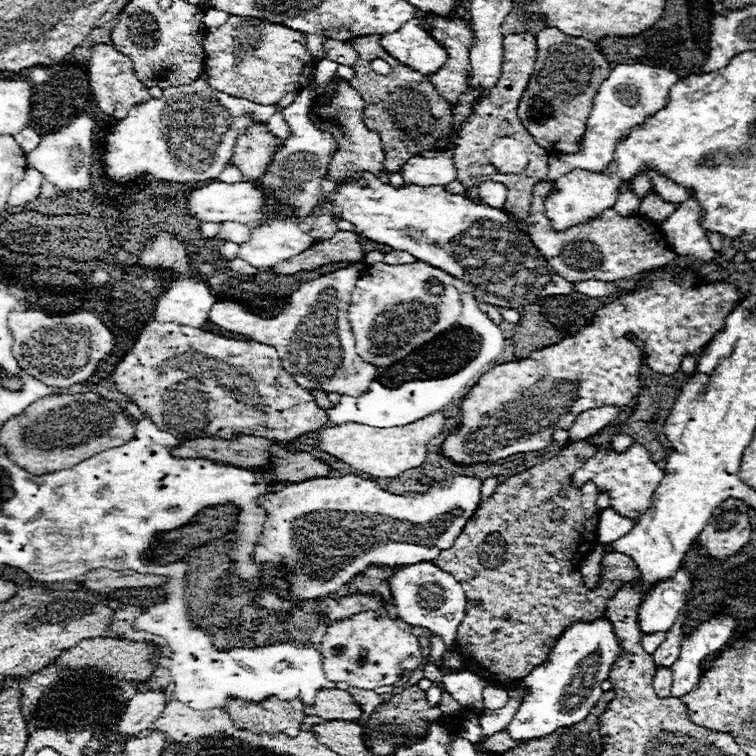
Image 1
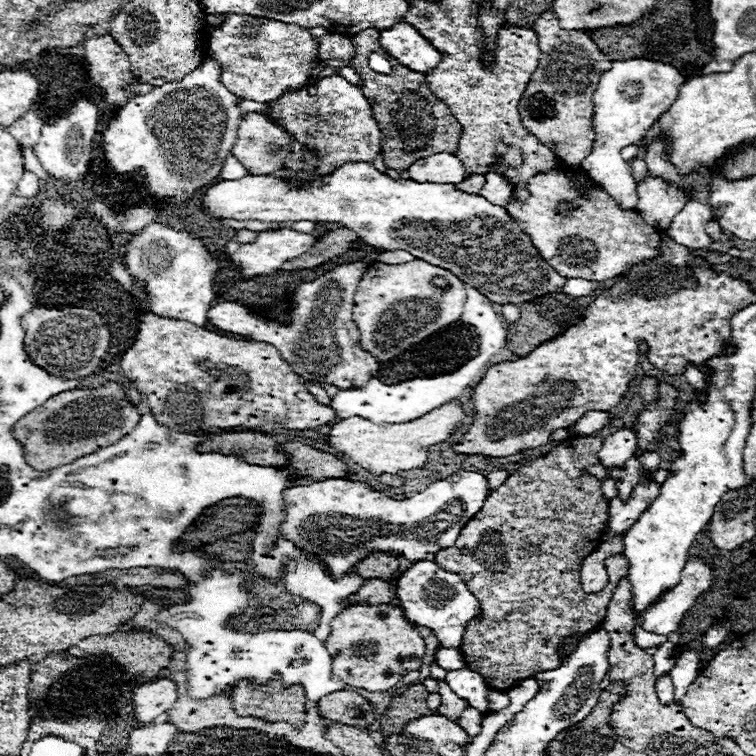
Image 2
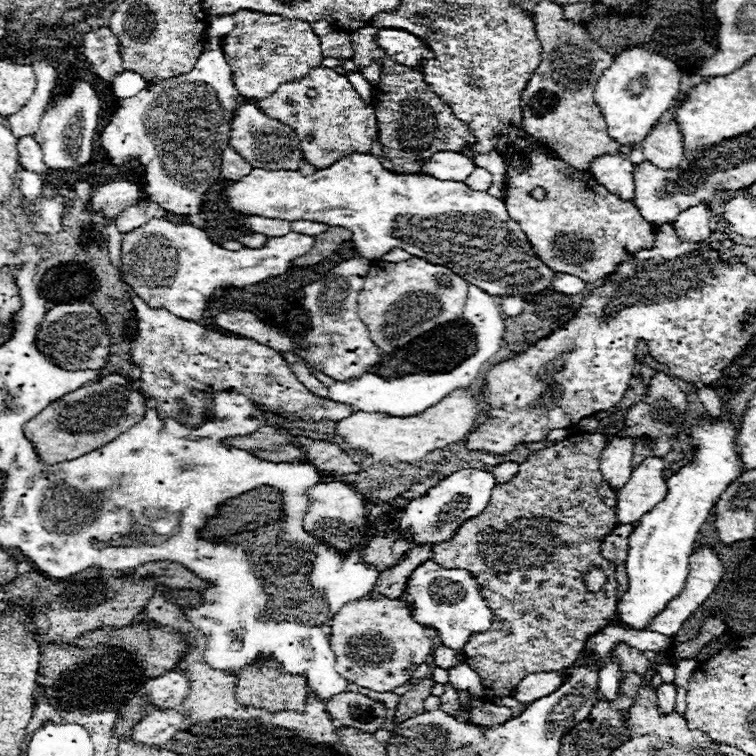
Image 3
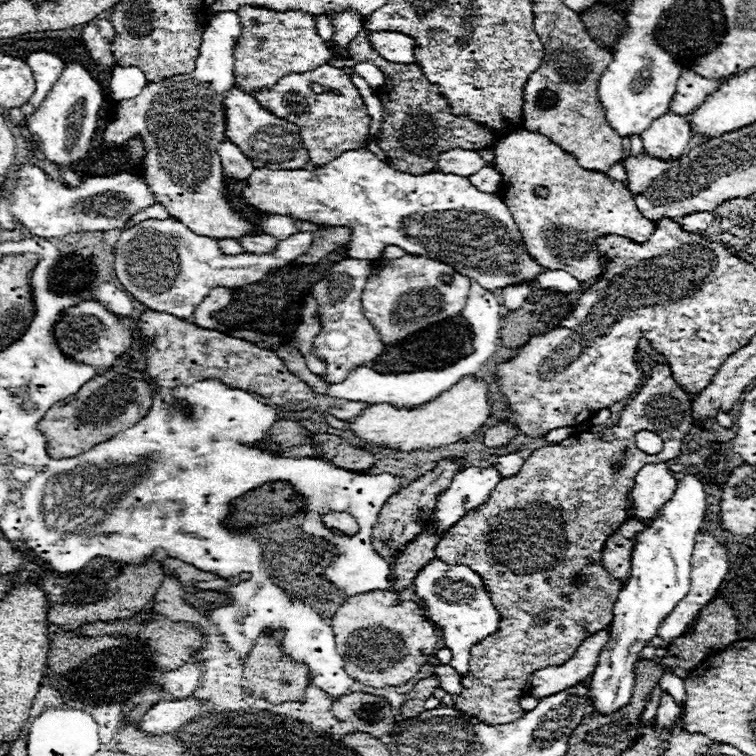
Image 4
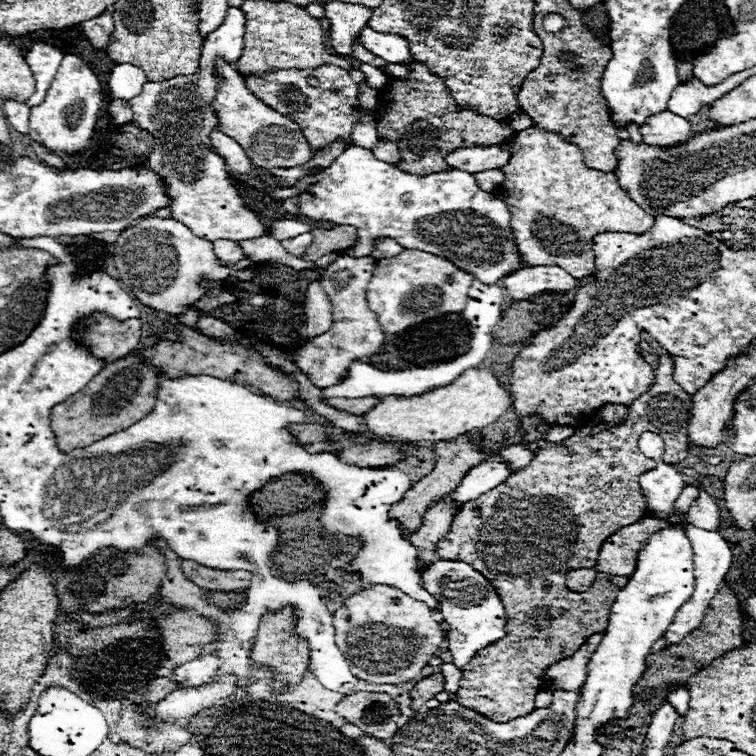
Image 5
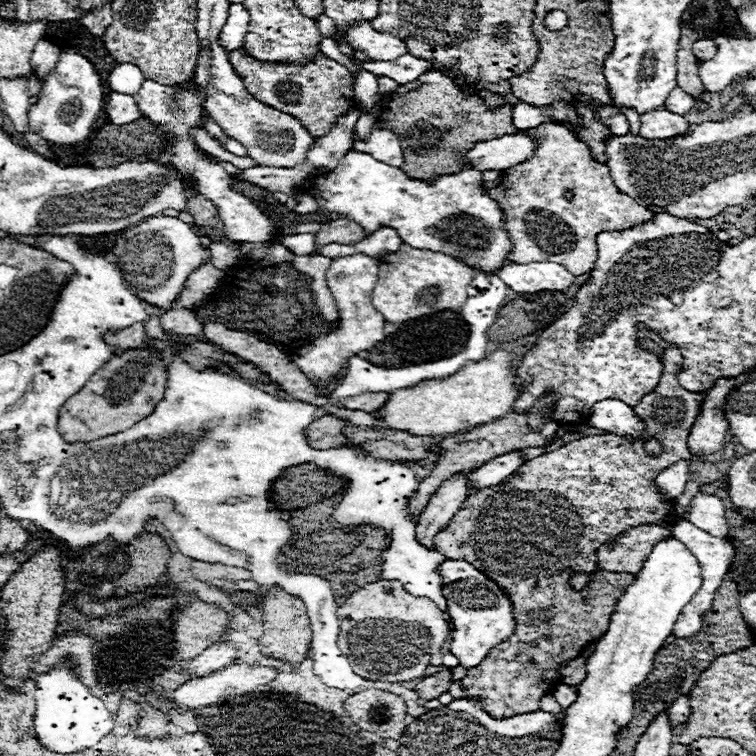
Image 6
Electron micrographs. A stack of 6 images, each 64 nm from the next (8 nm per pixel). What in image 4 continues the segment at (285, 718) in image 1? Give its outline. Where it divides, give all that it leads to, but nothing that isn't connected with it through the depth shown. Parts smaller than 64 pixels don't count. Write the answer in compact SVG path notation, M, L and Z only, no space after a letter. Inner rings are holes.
M262 636L244 662L242 688L256 698L268 700L270 704L282 704L282 702L288 702L288 700L304 700L304 690L306 690L308 682L310 682L308 668L294 664L288 658L282 656L278 636L274 636L274 638ZM266 656L278 656L278 658L266 658Z

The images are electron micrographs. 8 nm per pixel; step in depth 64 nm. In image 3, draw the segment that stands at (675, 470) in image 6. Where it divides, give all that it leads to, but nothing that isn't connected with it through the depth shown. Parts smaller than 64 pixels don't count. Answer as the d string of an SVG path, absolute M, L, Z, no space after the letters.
M646 458L632 472L630 482L618 492L616 526L636 524L644 512L656 506L666 494L666 480L662 478L664 460Z

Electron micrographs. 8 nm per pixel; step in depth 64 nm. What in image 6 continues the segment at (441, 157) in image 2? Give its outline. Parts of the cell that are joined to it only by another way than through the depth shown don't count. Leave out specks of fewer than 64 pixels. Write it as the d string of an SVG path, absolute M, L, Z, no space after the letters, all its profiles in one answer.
M524 132L502 136L490 142L478 142L472 150L466 152L464 162L472 170L506 170L534 152L534 142L524 136Z

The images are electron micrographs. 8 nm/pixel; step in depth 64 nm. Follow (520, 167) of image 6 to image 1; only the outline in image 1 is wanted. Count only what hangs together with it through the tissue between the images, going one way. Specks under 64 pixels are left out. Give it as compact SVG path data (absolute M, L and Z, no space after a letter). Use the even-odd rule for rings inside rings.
M540 182L534 190L534 202L528 214L528 236L532 238L532 244L548 258L548 262L554 262L554 258L560 262L554 266L554 270L562 276L568 278L568 282L582 282L582 280L604 280L604 282L616 282L616 280L626 280L632 278L640 272L654 270L660 266L666 266L674 262L678 256L668 248L664 242L662 234L656 234L656 226L646 222L644 218L638 216L618 216L614 208L604 210L604 214L598 220L592 220L590 224L580 224L572 226L570 230L564 232L554 232L548 218L544 216L544 196L552 184ZM592 244L596 244L598 250L592 250ZM560 256L560 258L558 258Z

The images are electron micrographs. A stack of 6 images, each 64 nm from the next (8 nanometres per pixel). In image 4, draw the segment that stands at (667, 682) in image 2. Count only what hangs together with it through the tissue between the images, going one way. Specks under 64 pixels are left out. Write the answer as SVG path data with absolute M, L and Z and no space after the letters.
M662 692L660 706L658 706L658 712L656 712L658 726L670 726L678 716L680 716L680 708L678 708L676 700L668 692Z

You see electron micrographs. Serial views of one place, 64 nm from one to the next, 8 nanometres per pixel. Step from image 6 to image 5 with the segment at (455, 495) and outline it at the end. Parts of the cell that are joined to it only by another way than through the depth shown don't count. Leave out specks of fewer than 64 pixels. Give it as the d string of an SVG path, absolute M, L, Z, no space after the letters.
M444 496L440 502L436 502L428 508L424 524L420 526L420 530L416 530L410 536L410 544L418 550L420 562L424 566L438 560L434 546L440 538L444 538L444 534L450 528L450 522L452 522L452 500L450 500L450 496Z

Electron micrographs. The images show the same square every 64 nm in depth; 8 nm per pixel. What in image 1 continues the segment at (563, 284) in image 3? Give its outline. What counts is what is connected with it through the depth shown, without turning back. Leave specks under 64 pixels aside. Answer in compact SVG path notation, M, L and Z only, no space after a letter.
M584 280L584 282L576 282L574 286L576 286L576 290L580 290L586 296L592 296L592 298L612 296L618 290L614 282L600 282L600 280Z

